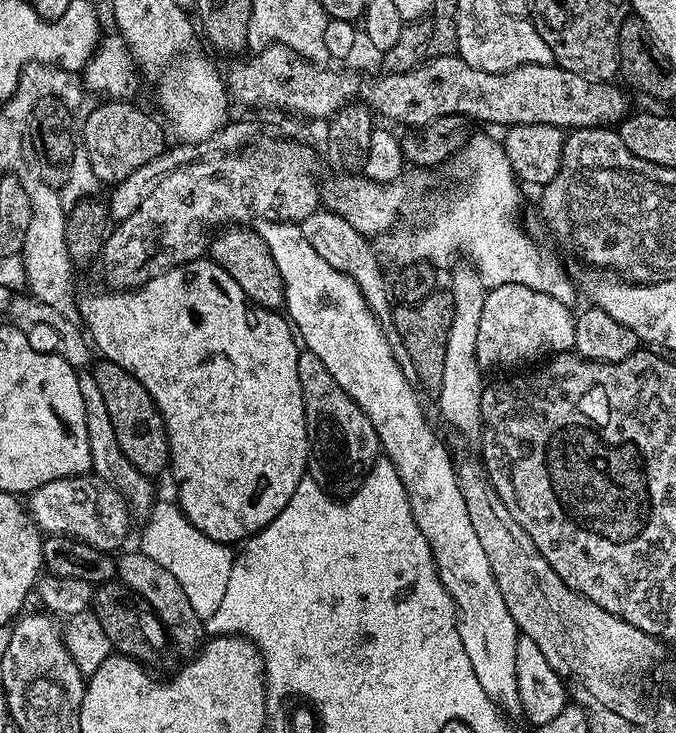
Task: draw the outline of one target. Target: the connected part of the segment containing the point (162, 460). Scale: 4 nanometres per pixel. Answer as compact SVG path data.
M100 358L91 369L94 382L98 382L98 391L106 401L106 411L110 413L110 423L118 434L118 443L122 445L122 454L134 462L134 466L143 476L156 478L160 471L169 467L168 432L164 429L164 419L150 398L148 391L122 366Z

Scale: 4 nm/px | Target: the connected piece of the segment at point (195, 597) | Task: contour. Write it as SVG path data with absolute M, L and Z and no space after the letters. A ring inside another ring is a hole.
M157 499L146 517L145 544L142 551L154 558L182 586L190 604L201 618L210 618L218 610L230 578L234 552L214 538L206 538L202 530L192 525L180 510L179 503Z

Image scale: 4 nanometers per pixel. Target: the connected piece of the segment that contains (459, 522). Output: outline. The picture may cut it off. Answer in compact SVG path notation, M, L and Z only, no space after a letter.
M261 219L254 230L260 235L262 242L270 246L270 254L274 254L278 274L282 274L284 283L286 316L294 325L303 347L318 354L318 358L326 362L326 370L334 374L334 382L338 382L338 386L342 386L342 390L346 390L350 398L358 402L378 434L383 455L392 461L402 478L414 522L418 530L422 530L430 546L442 586L446 586L450 598L456 603L458 634L462 638L462 646L466 646L466 654L470 658L470 666L474 666L478 683L501 712L519 713L516 659L518 638L522 633L516 627L514 618L510 618L510 610L506 610L506 601L502 599L502 590L498 590L498 582L494 582L494 570L490 570L490 562L482 550L482 541L478 539L478 533L470 522L470 514L466 514L466 502L462 498L460 481L456 478L454 460L448 457L443 442L428 425L424 408L420 405L421 393L414 387L409 373L401 370L396 355L392 353L393 341L384 337L384 332L380 329L383 328L381 321L370 310L366 298L362 298L356 283L346 274L334 270L334 266L330 266L330 262L326 262L326 258L322 258L322 254L318 254L318 250L310 246L310 242L306 242L299 223Z

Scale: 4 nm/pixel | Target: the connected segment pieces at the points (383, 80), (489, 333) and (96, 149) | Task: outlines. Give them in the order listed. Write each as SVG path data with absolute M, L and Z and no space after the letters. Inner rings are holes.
M457 55L434 56L425 59L417 68L411 68L408 72L380 74L380 77L365 90L362 100L377 117L385 116L388 120L409 124L407 127L412 130L419 130L431 120L437 120L443 116L466 116L472 122L485 120L488 124L504 124L503 126L549 124L555 128L575 130L616 126L629 115L627 96L629 93L623 87L620 89L615 88L616 86L612 82L601 82L579 76L555 63L527 64L509 72L490 74L486 70L474 70L474 66L470 66Z
M507 284L487 289L482 306L482 322L478 322L476 361L484 370L512 368L527 360L539 361L553 354L572 352L576 347L576 316L572 311L569 305L558 302L558 298L530 290L530 286Z
M109 99L100 103L104 104L98 105L84 120L82 148L88 154L97 181L101 185L115 186L134 174L134 170L146 166L146 162L158 158L158 154L165 150L166 141L159 122L154 117L147 116L142 109L128 104L132 102Z

